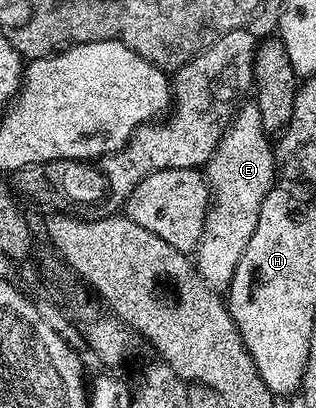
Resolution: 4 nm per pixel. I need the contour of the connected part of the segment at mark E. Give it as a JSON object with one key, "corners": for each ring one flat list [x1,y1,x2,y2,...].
{"corners":[[257,104,245,105,237,110,234,120,226,126,216,151,204,166,206,184,209,185,212,196,210,208,206,210,202,237,192,254,192,260,204,283,215,291,225,290,229,286,234,269,240,263,240,255,244,255,244,247,248,247,248,239,252,239,252,231,256,231,256,219,260,219,260,207,276,185,274,181,276,166,271,138,262,125]]}

